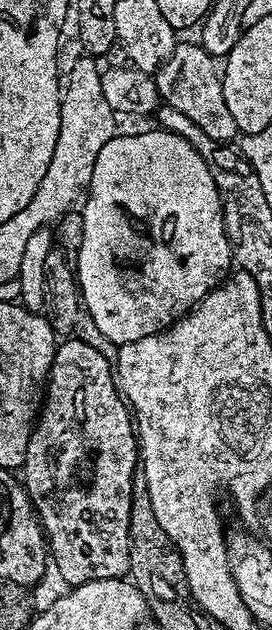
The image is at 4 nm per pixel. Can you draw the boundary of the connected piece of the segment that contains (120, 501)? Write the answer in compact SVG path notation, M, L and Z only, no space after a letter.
M79 339L61 340L52 360L52 370L48 373L40 416L26 447L22 484L44 527L50 557L71 587L98 579L124 577L128 573L128 528L134 500L132 476L135 473L137 476L138 434L133 414L118 388L113 362L102 355L102 351L94 351L90 343Z

